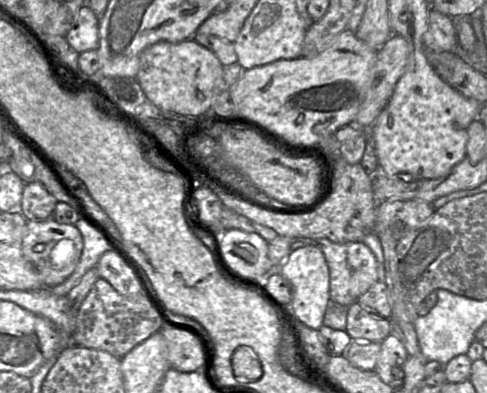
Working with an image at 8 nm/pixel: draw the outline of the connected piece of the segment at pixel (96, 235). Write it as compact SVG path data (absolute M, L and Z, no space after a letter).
M91 218L86 221L79 219L74 225L82 235L83 250L74 272L63 283L50 288L57 295L67 296L105 252L116 248L111 238Z

